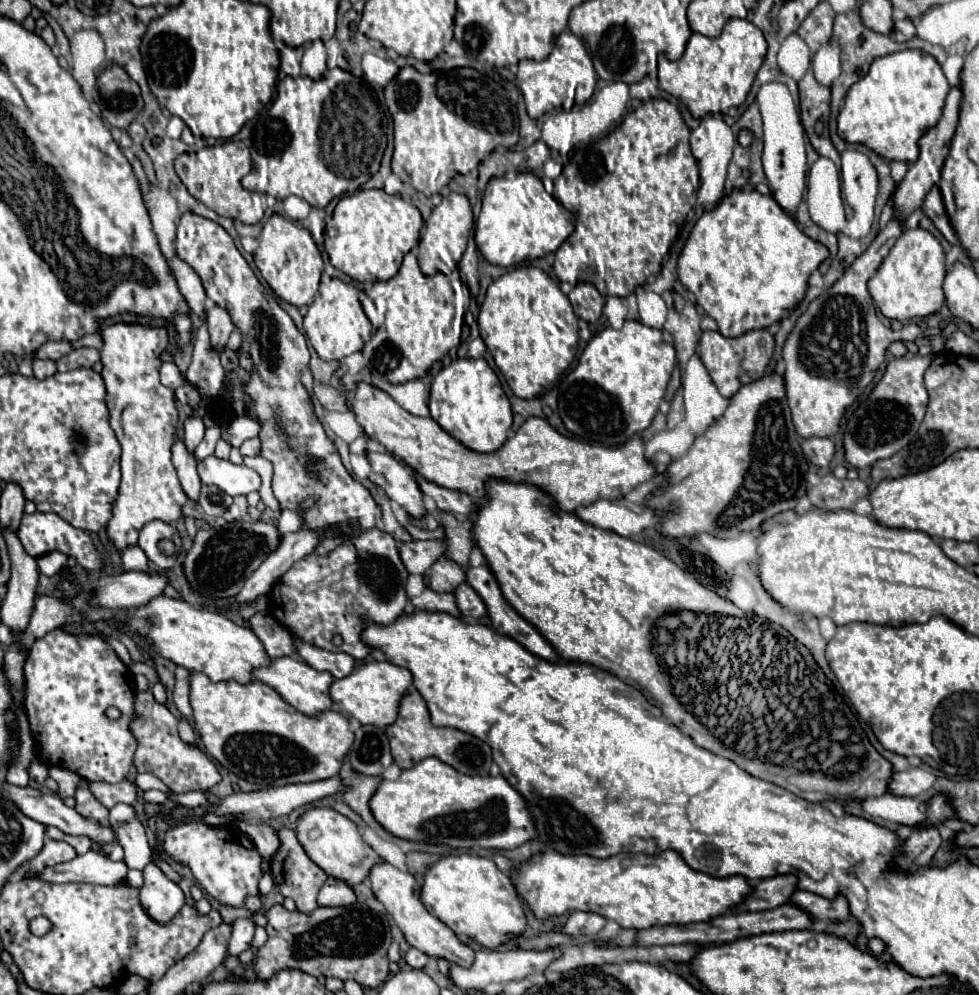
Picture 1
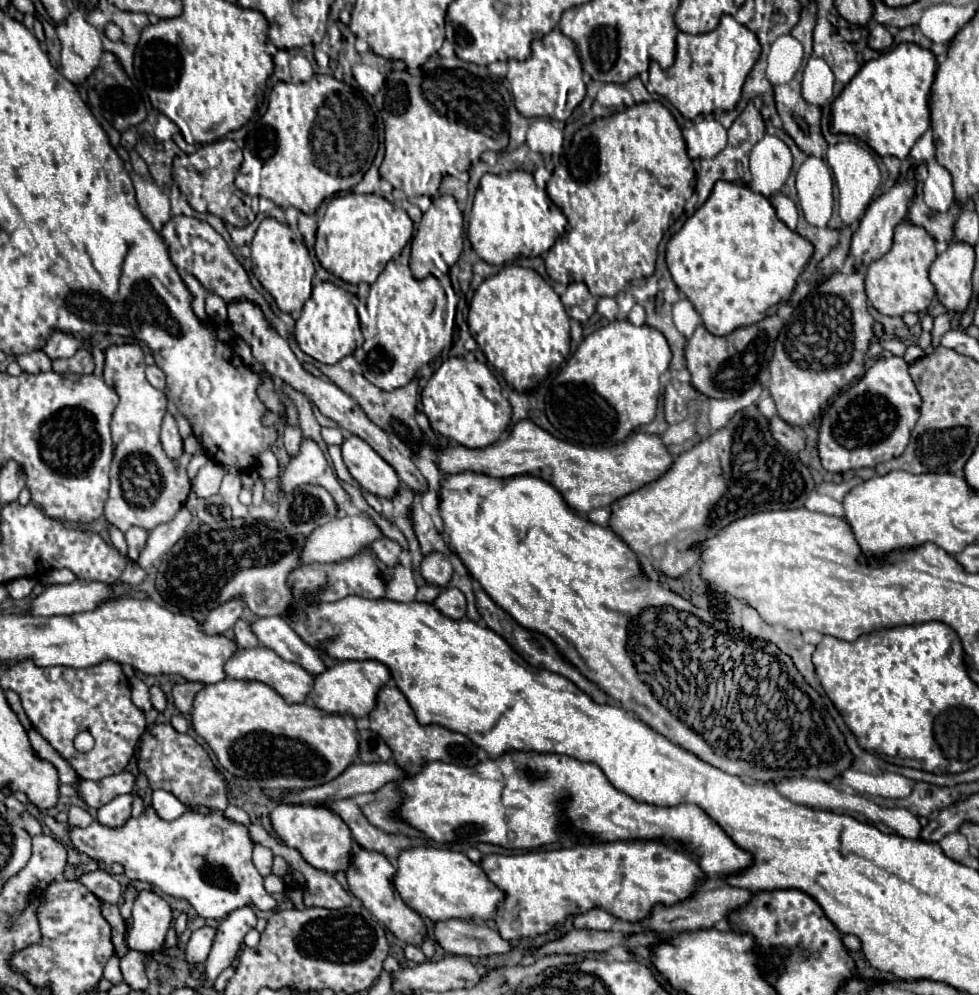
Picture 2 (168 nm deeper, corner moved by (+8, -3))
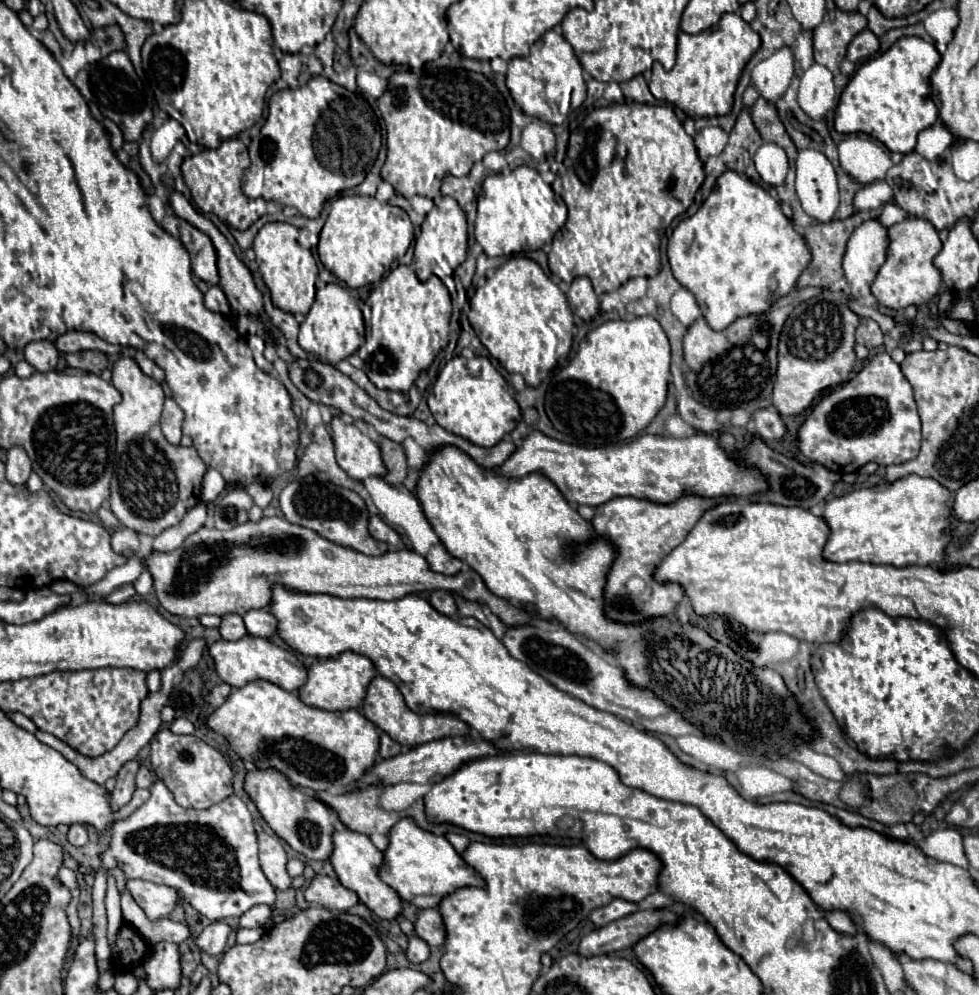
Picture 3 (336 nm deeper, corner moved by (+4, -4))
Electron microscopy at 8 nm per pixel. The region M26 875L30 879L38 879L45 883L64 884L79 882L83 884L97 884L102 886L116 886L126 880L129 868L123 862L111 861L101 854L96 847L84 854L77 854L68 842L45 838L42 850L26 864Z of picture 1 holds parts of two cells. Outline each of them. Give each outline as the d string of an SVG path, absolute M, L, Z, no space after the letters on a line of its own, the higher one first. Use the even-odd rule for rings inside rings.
M45 838L42 850L27 862L26 875L42 872L44 868L70 861L77 857L76 850L68 842Z
M96 847L70 861L44 868L42 872L29 874L30 879L45 883L64 884L79 882L102 886L116 886L126 880L129 868L123 862L111 861Z

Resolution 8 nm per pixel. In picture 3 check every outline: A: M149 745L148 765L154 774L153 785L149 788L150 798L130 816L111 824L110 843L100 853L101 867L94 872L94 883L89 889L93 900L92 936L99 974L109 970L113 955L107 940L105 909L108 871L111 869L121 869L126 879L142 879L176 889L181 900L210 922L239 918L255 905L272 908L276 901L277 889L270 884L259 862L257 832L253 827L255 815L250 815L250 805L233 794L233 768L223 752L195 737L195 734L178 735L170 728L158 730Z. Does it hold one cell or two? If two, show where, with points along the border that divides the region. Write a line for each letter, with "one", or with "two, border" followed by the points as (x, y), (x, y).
A: two, border (154, 779), (158, 779), (168, 789), (174, 799), (185, 808), (206, 808), (233, 794)

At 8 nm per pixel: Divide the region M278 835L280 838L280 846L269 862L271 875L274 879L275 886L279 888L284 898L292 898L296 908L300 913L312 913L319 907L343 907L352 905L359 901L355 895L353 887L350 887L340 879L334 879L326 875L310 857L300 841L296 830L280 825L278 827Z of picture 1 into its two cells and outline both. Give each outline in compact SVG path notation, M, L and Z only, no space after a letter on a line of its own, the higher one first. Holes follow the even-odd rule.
M280 825L278 827L278 835L280 838L280 846L275 852L274 856L269 862L271 875L274 879L275 886L279 888L280 893L284 895L284 898L292 898L295 902L296 908L300 913L312 913L312 911L318 908L317 897L320 892L320 888L328 880L328 876L310 857L300 841L296 830L287 827L287 825Z
M328 876L328 880L320 888L317 902L319 907L343 907L358 902L353 887L340 879Z

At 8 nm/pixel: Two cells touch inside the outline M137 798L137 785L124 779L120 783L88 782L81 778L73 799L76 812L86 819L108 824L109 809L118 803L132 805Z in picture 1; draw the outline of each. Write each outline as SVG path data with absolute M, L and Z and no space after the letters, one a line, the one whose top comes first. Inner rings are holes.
M81 778L81 781L78 782L73 799L76 800L75 808L78 814L86 819L108 824L109 809L94 797L87 780Z
M124 779L120 783L89 782L92 794L104 807L112 809L118 803L132 805L137 798L137 785Z

